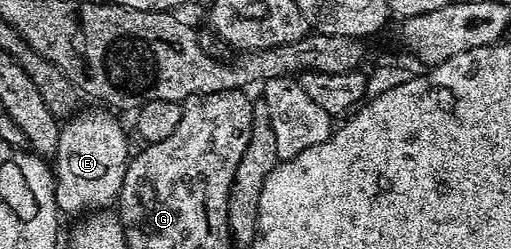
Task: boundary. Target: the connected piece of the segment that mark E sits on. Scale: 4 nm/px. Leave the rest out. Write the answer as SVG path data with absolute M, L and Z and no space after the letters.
M106 110L98 111L102 112L79 111L61 125L58 133L58 151L56 153L58 165L55 163L52 168L54 197L58 203L59 213L82 212L78 214L90 214L95 210L105 209L117 201L118 192L122 189L126 166L132 155L132 148L126 145L126 136L122 133L121 126L109 116L111 113Z

